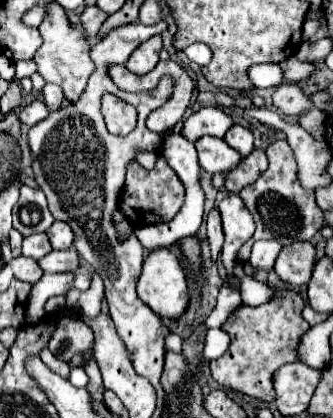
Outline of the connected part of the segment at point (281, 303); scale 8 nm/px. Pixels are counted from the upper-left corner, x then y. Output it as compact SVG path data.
M277 288L275 298L257 308L241 304L221 326L229 334L231 344L221 358L209 362L211 376L221 386L229 386L263 402L271 402L275 398L271 382L273 372L283 364L297 360L295 348L299 344L299 338L309 330L309 324L301 316L303 306L305 302L297 292L283 288Z

